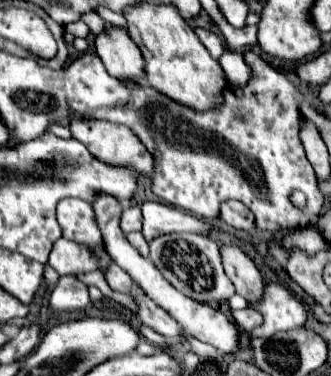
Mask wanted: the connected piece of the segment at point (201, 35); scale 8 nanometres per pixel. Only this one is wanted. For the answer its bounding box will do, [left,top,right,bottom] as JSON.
[194,27,225,61]

